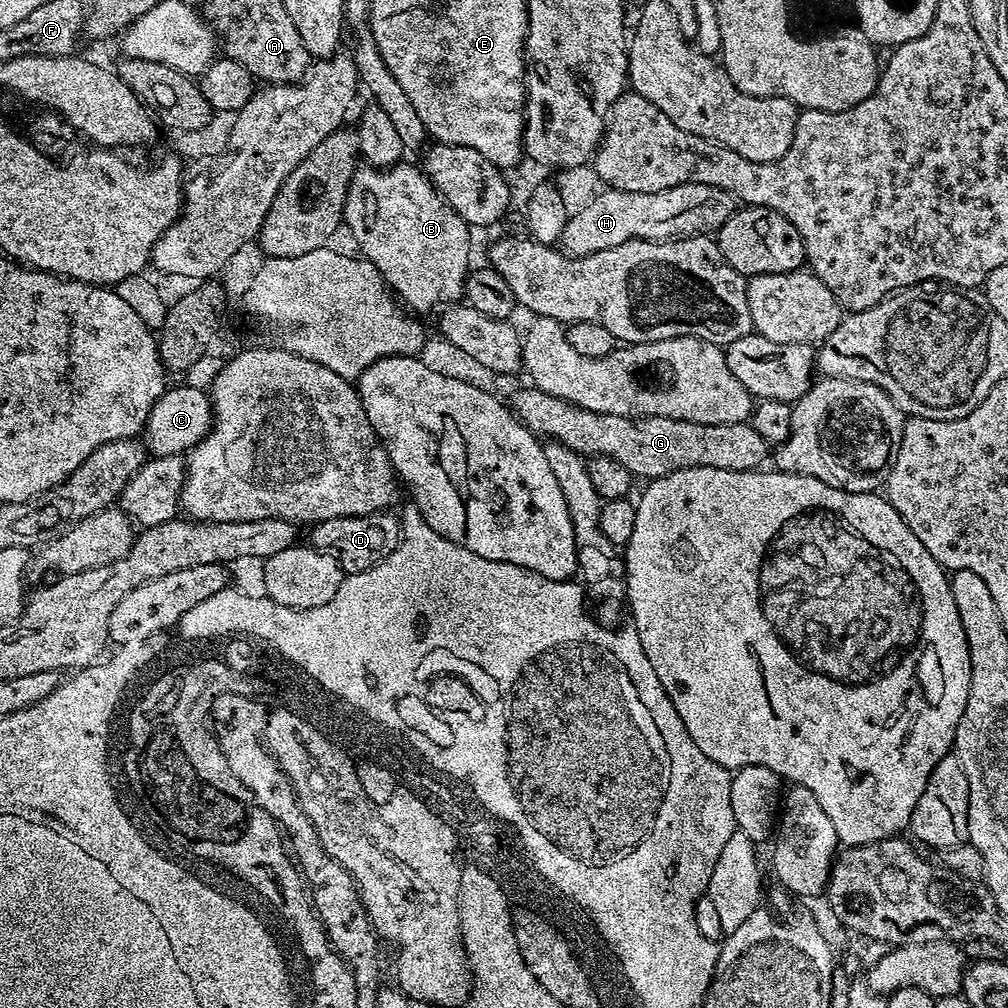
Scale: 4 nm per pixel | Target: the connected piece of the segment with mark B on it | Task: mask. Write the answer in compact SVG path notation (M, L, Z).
M401 162L390 168L357 167L352 175L352 187L346 194L343 223L352 231L357 246L364 251L361 252L363 259L375 266L385 285L401 301L404 299L403 303L409 309L412 307L413 313L455 305L463 297L464 281L470 271L468 255L472 252L472 244L468 241L470 226L450 207L440 195L439 188L417 165L415 168L412 164Z

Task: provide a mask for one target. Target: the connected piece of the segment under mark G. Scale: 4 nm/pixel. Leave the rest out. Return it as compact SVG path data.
M535 386L520 388L510 399L510 407L517 420L536 434L537 437L557 440L562 442L570 451L581 458L593 456L605 456L612 458L614 462L622 462L626 470L633 477L644 476L645 481L656 480L659 476L670 474L674 470L683 468L697 468L698 466L710 466L718 470L734 470L735 472L751 472L759 469L764 459L769 459L770 446L754 430L751 422L743 424L699 424L698 422L686 422L675 420L665 416L646 416L632 419L618 414L598 414L594 410L582 410L573 404L567 404L562 398L554 398L554 394L546 394L544 390L538 390Z

